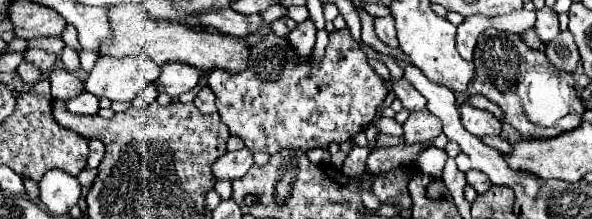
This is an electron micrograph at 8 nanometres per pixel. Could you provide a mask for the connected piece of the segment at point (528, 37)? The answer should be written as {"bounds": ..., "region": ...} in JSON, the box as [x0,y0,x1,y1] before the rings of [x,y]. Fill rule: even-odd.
{"bounds":[521,27,545,53],"region":[[[531,27],[531,29],[527,29],[527,31],[521,31],[521,39],[531,47],[531,49],[537,49],[537,51],[541,51],[541,53],[545,53],[545,43],[539,39],[539,35],[537,35],[537,31]]]}

